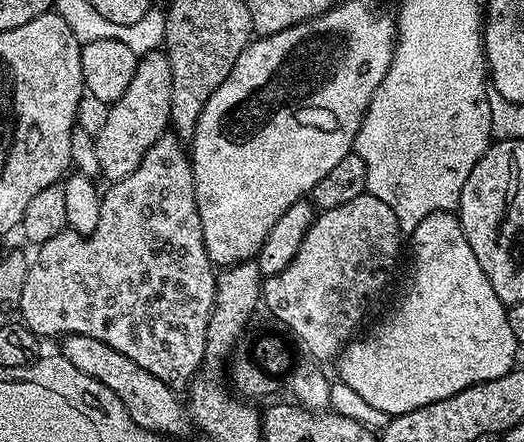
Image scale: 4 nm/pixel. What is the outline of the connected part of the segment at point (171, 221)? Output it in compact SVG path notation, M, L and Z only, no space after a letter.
M165 132L159 137L142 155L142 163L126 179L113 181L103 190L100 199L100 210L98 211L98 225L90 234L74 233L65 231L54 235L47 243L35 250L36 258L31 258L26 275L26 287L22 287L22 299L18 310L19 320L24 328L36 334L37 338L57 337L63 339L69 333L78 335L90 335L90 339L98 339L106 343L106 347L114 347L114 351L122 351L126 359L134 359L142 371L150 371L162 383L166 383L177 391L187 390L192 376L200 370L200 364L204 362L206 351L206 327L210 323L210 315L216 298L216 275L212 261L206 251L206 243L202 235L202 219L198 219L198 203L194 199L194 175L192 174L192 163L189 154L186 152L185 142L181 141L175 133Z

